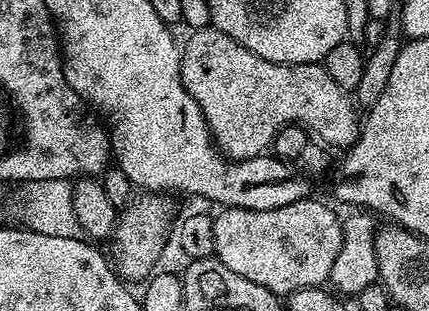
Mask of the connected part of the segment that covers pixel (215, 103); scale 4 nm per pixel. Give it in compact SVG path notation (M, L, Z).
M212 28L195 30L188 36L190 38L181 46L181 79L195 104L199 104L217 149L226 158L242 162L248 158L262 157L272 147L273 139L282 126L294 124L308 128L326 147L352 146L359 133L359 114L357 118L354 99L339 88L331 76L327 76L324 65L316 62L298 66L275 64L271 60L263 60L263 56L255 56L255 52L243 48L243 44Z

